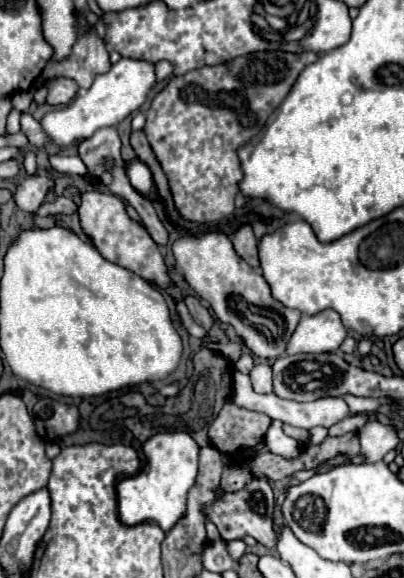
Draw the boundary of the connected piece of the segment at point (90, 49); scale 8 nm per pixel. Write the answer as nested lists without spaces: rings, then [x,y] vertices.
[[[79,22],[79,28],[83,32],[81,38],[75,42],[73,54],[63,62],[49,62],[43,74],[45,78],[51,76],[73,78],[79,84],[79,88],[89,90],[99,74],[109,72],[111,62],[105,42],[97,36],[97,32],[87,32],[87,26],[83,22]]]

